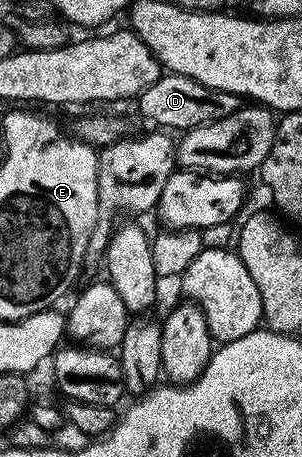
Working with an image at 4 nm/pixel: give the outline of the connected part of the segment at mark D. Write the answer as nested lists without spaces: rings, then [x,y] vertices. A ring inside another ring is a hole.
[[[162,73],[158,80],[149,85],[137,95],[138,115],[154,123],[155,128],[171,129],[175,127],[178,133],[191,131],[205,123],[216,121],[220,117],[228,117],[228,113],[236,113],[240,106],[239,96],[221,92],[202,85],[192,77],[180,76],[171,73]]]

